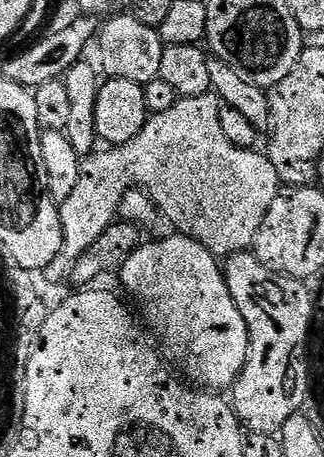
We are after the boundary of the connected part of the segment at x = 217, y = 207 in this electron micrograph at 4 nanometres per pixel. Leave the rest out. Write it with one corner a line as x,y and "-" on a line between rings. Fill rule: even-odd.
214,92
196,98
180,98
169,112
150,115
145,128
141,128
133,140
84,157
77,186
59,206
63,243
58,257
47,266
45,277
51,282
66,283
73,263
116,221
125,192
136,188
147,193
155,202
155,209
175,225
172,227
178,233
197,240
216,258
226,260
233,254
250,251
266,213
277,199
281,183
266,153
259,151
258,154
258,149
242,150
237,144
229,144
221,128
220,109
221,99

